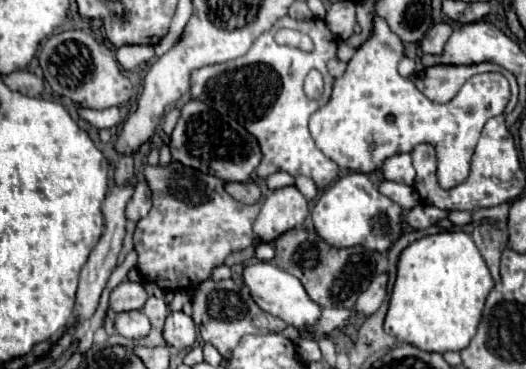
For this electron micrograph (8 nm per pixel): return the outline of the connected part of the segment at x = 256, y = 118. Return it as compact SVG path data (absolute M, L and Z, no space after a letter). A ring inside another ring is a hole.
M285 16L269 32L261 34L245 56L233 62L203 66L195 70L191 74L191 94L193 98L205 102L207 106L213 106L213 110L217 110L219 114L231 116L237 122L241 122L241 126L245 126L259 140L263 160L257 168L257 174L261 178L267 178L277 170L283 170L291 176L309 176L315 180L319 188L325 188L329 186L331 180L337 178L339 166L317 148L307 126L309 126L309 116L317 108L327 104L331 96L333 78L327 72L327 62L337 56L337 44L339 44L337 36L331 34L331 30L325 26L323 20L313 18L313 20L297 22ZM279 28L295 28L311 36L315 48L311 52L311 64L307 66L307 70L317 68L325 76L325 90L319 100L309 100L305 96L303 92L305 70L295 70L291 50L275 42L275 32Z

